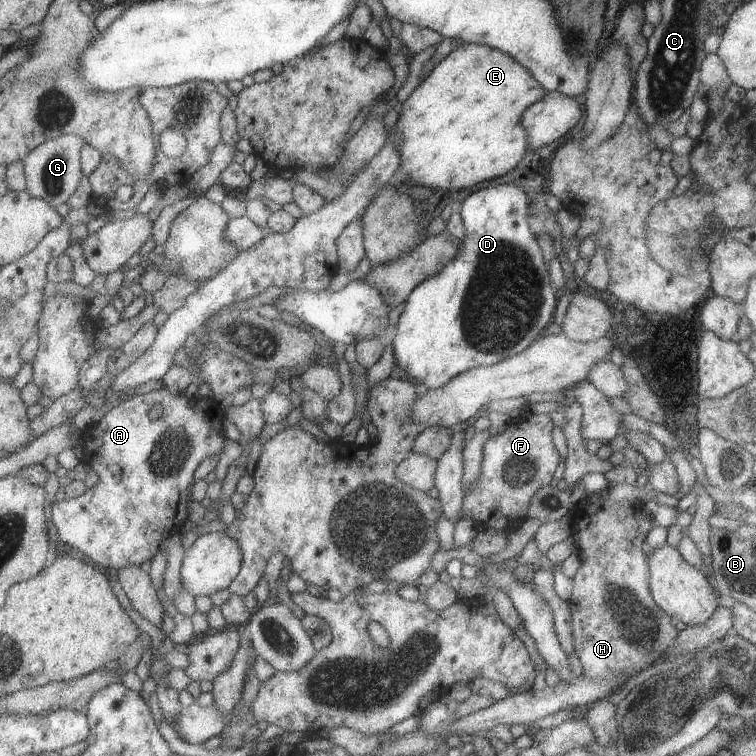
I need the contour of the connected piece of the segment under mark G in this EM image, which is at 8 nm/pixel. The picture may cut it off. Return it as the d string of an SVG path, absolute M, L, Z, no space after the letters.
M67 134L37 146L24 161L28 192L33 197L41 198L55 207L67 204L84 178L82 151L85 144L88 143L81 136Z

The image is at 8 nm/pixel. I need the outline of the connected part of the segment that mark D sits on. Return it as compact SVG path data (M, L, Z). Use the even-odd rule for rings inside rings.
M495 186L495 188L485 188L477 190L473 194L469 194L461 202L461 223L464 229L463 239L460 241L461 250L457 254L457 258L453 262L449 262L445 266L443 272L439 272L437 276L425 280L423 284L417 286L417 289L409 296L405 308L400 316L399 324L397 325L397 333L394 336L392 346L395 350L396 365L401 366L405 372L413 378L419 380L420 387L423 390L431 388L437 389L446 386L453 378L456 378L475 366L490 366L500 362L501 360L513 357L515 354L526 350L544 331L549 324L549 320L553 318L555 312L555 299L553 296L553 285L549 278L549 272L546 269L545 260L543 260L543 252L537 244L537 236L531 232L527 218L530 216L531 203L528 200L527 193L523 194L519 188L515 186Z

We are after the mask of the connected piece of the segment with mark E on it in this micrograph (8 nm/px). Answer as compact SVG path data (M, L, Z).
M464 43L455 51L451 52L444 58L430 73L425 77L420 85L411 93L410 97L402 104L402 109L397 122L391 129L390 139L394 141L397 148L401 150L401 171L399 172L398 181L405 185L415 185L431 188L431 190L461 190L470 188L475 184L483 181L489 181L497 176L507 174L511 168L515 168L515 164L527 154L529 147L527 146L527 136L525 130L521 128L521 114L524 113L525 108L531 104L541 100L545 96L546 91L537 84L535 78L525 70L520 63L515 59L499 50L489 48L485 45L475 45L472 43Z

